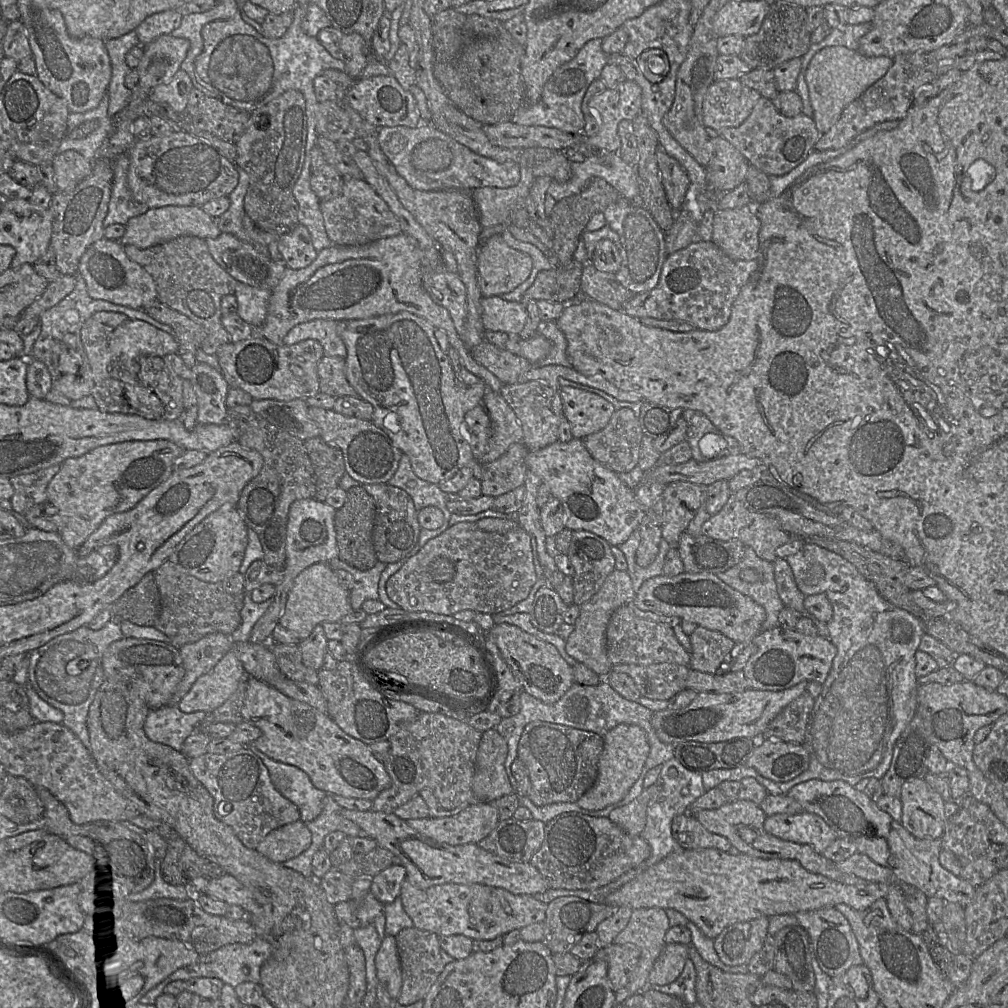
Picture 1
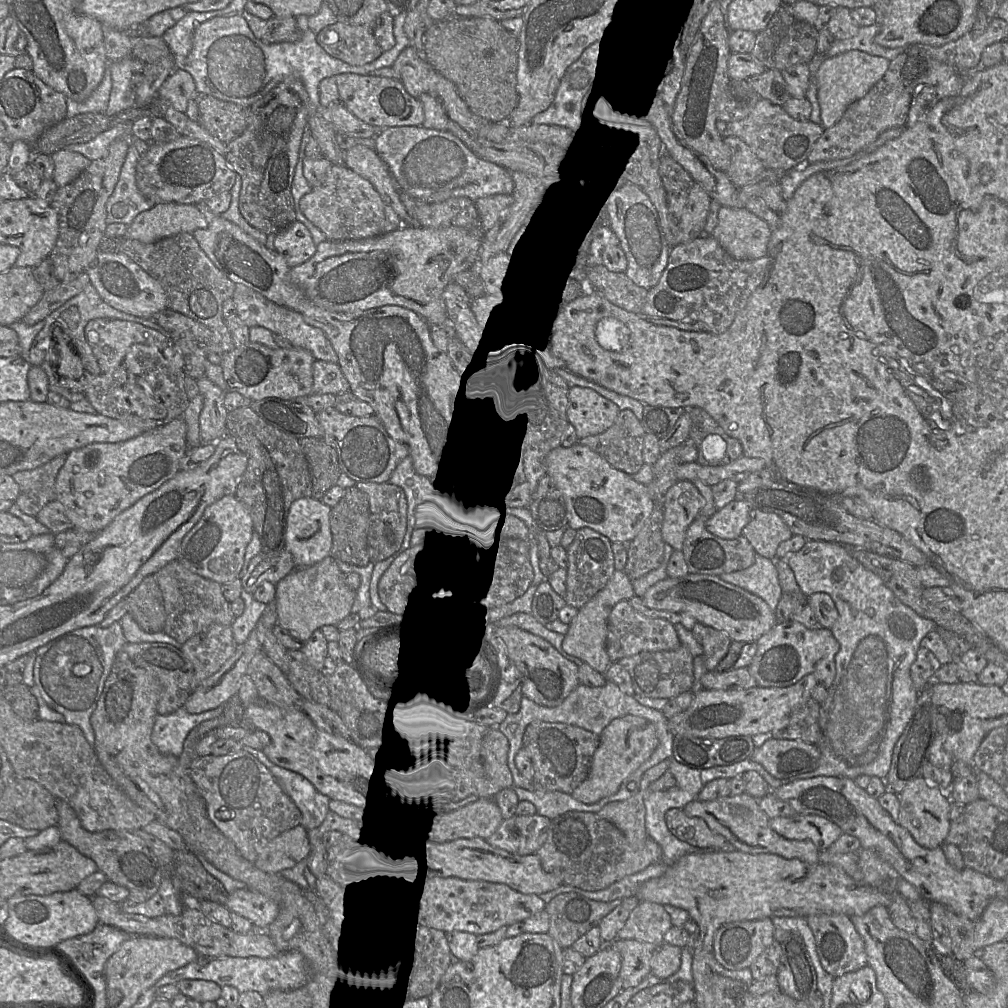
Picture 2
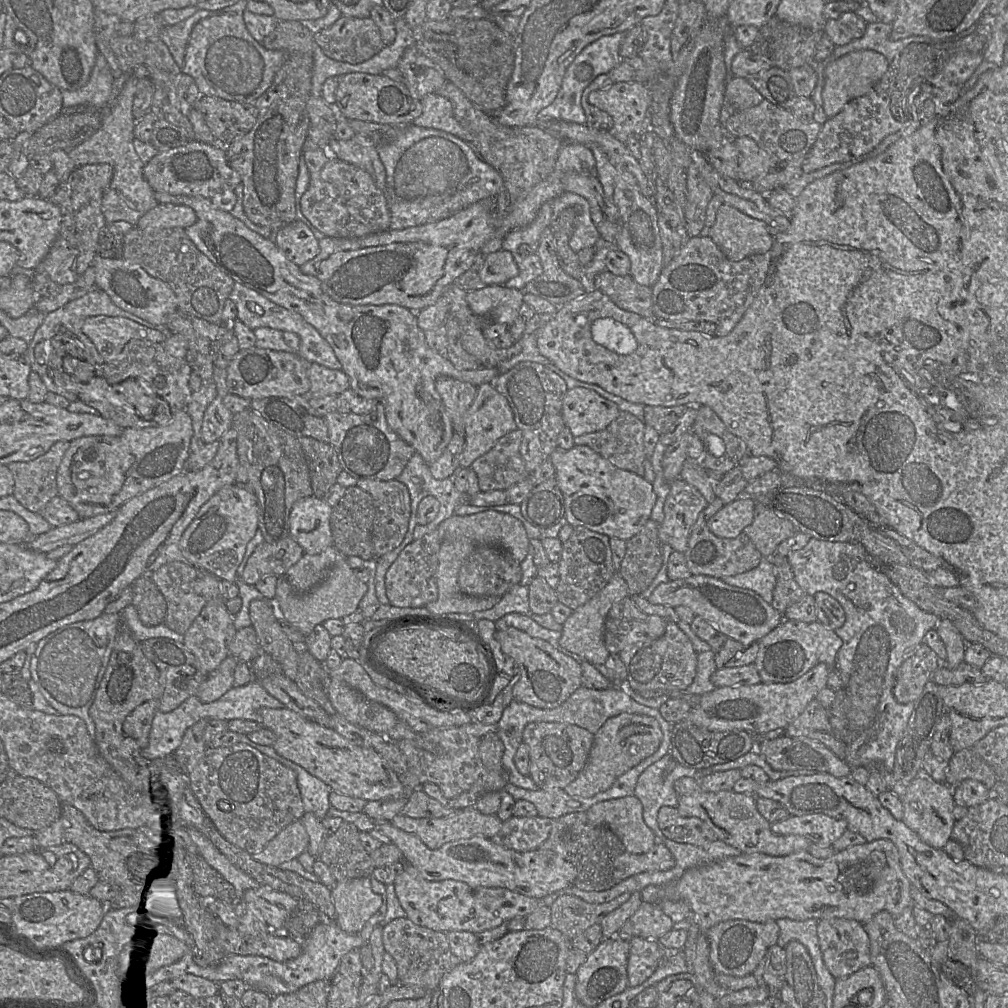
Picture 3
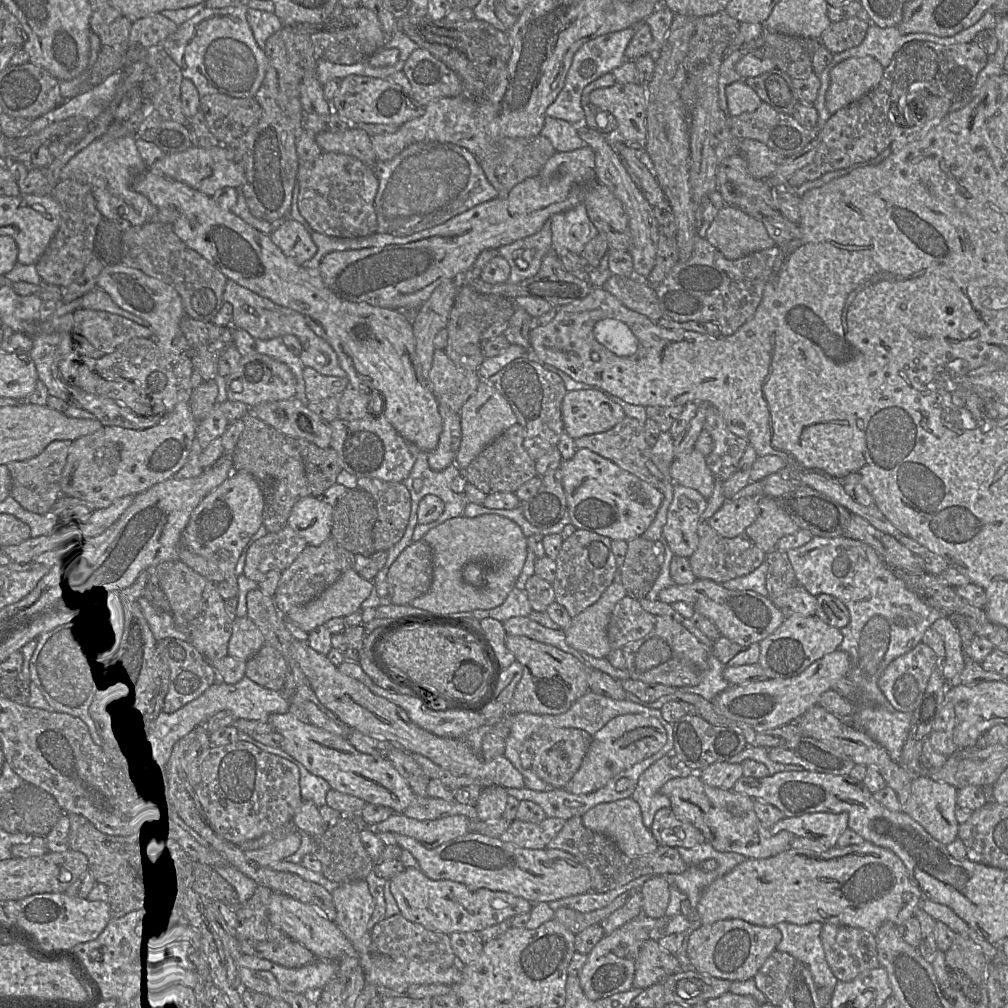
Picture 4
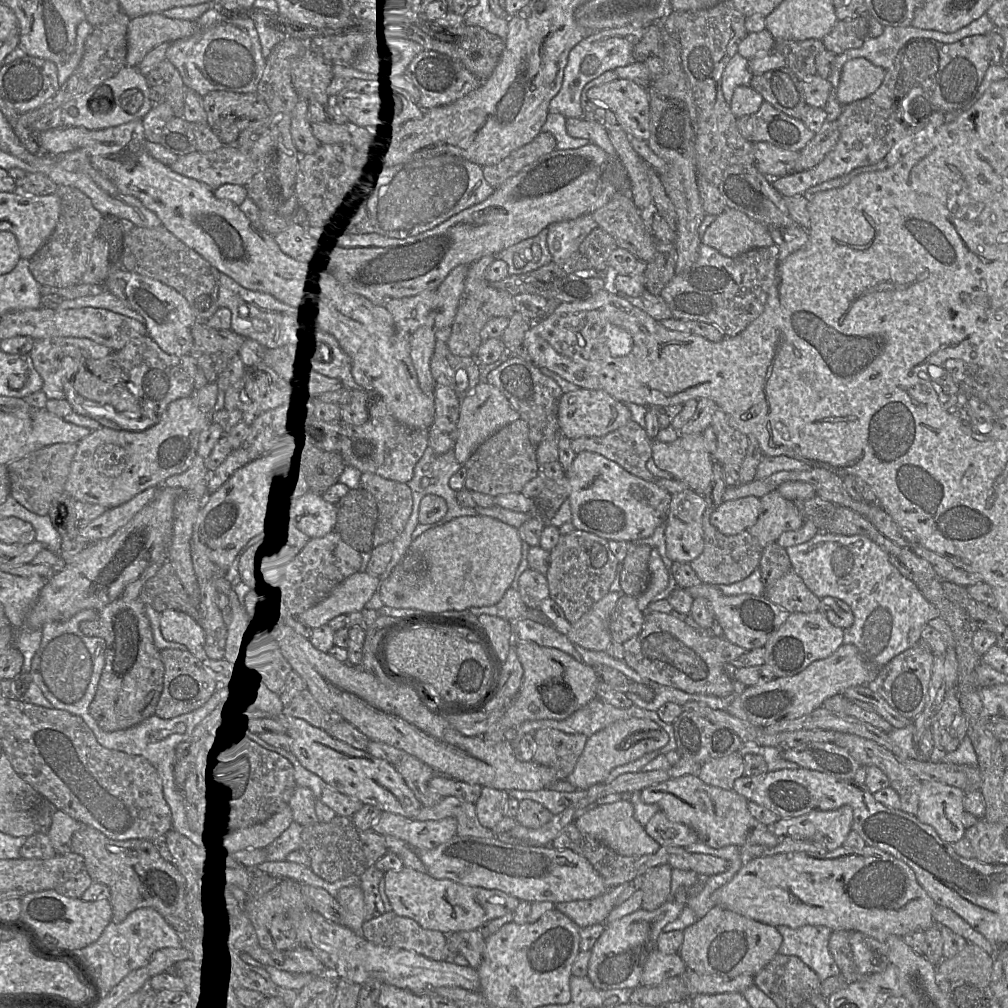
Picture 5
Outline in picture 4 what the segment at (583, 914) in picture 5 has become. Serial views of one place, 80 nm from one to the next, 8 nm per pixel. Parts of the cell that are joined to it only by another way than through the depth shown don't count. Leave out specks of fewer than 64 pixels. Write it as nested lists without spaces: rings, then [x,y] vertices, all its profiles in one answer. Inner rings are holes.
[[[644,875],[636,878],[627,884],[612,889],[608,892],[587,892],[575,896],[570,896],[556,901],[548,902],[550,908],[556,911],[559,908],[570,908],[581,913],[598,910],[609,905],[616,897],[631,889],[640,889],[643,884],[656,875]]]

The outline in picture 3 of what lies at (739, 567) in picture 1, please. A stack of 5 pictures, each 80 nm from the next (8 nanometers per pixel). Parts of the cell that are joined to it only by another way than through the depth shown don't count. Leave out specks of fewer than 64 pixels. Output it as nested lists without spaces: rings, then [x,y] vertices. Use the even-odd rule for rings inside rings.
[[[763,557],[759,565],[748,572],[727,576],[722,580],[731,586],[753,590],[769,604],[773,600],[776,575],[774,566],[769,558]]]

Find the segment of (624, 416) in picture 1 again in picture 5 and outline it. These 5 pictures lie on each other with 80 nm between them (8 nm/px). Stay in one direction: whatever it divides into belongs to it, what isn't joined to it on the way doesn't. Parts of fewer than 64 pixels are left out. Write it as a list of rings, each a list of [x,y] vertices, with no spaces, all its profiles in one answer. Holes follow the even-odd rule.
[[[630,419],[625,425],[605,436],[581,437],[578,439],[573,439],[571,440],[571,448],[576,454],[582,451],[590,451],[600,454],[605,458],[616,462],[627,472],[665,489],[670,494],[676,494],[686,489],[690,489],[689,486],[683,481],[656,477],[646,468],[646,462],[652,456],[651,442],[652,440],[647,436],[645,429]]]

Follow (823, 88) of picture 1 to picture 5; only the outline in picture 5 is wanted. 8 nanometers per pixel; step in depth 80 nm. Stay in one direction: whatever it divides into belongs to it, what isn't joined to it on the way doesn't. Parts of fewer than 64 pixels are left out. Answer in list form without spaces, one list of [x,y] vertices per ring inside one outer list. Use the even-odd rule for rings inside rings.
[[[865,58],[847,61],[841,72],[837,88],[837,100],[841,105],[848,105],[874,93],[881,85],[885,70],[873,65]]]

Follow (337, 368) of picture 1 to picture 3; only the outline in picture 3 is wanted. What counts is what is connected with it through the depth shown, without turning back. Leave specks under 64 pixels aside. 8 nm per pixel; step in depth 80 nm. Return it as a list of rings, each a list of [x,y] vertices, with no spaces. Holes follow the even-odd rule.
[[[317,363],[309,365],[309,397],[320,398],[328,395],[340,395],[350,389],[349,377],[343,370],[330,369]]]

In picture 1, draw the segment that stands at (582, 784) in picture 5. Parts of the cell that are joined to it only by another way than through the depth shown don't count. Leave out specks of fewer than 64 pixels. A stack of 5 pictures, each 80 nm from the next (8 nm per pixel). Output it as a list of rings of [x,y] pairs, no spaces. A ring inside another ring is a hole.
[[[619,724],[605,734],[603,742],[597,778],[593,786],[577,801],[585,810],[601,810],[621,801],[639,778],[650,752],[646,733],[637,725]]]

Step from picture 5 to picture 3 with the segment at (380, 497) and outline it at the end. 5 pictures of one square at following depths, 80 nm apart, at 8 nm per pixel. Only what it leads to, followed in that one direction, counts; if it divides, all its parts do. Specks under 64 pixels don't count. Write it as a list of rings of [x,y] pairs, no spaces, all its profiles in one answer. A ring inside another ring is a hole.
[[[359,479],[357,486],[369,493],[375,503],[376,515],[372,530],[372,543],[375,558],[380,558],[397,548],[406,536],[411,516],[410,494],[407,486],[398,480]]]

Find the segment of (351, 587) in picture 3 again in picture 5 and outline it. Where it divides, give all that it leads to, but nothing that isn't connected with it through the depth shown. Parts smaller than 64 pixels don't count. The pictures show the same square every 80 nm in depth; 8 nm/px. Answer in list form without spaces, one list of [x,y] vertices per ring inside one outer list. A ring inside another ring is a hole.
[[[357,572],[339,585],[315,606],[303,612],[297,619],[311,630],[317,629],[339,616],[362,612],[366,603],[378,591],[380,577]]]

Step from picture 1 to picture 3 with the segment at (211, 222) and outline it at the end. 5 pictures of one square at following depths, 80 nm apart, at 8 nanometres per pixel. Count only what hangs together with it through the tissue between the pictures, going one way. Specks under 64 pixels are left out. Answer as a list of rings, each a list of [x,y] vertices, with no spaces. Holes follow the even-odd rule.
[[[159,203],[155,208],[145,213],[138,221],[139,229],[186,229],[197,221],[195,211],[184,205]]]

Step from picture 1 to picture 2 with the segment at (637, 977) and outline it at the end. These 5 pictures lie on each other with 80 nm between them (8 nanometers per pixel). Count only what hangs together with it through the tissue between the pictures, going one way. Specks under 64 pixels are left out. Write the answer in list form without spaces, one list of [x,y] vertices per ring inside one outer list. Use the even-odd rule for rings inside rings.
[[[640,901],[625,926],[619,931],[617,939],[638,940],[658,948],[663,944],[664,935],[672,927],[670,916],[664,906]]]

